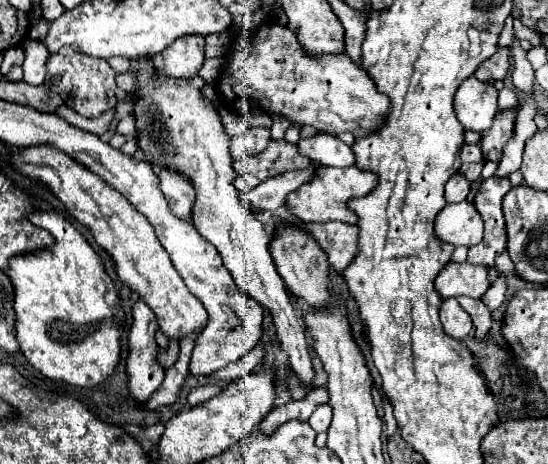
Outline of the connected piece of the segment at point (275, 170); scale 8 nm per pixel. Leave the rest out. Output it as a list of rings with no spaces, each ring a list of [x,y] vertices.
[[[280,139],[280,141],[270,141],[262,153],[256,153],[246,161],[234,163],[234,171],[238,175],[250,173],[260,181],[266,181],[268,177],[274,177],[292,169],[304,169],[308,165],[310,165],[310,159],[300,155],[294,143]]]

